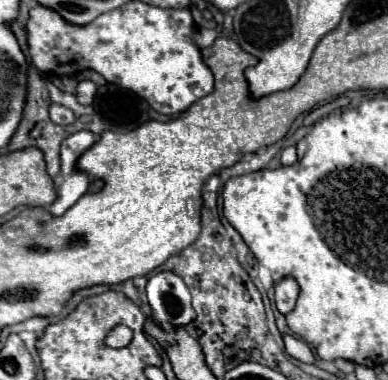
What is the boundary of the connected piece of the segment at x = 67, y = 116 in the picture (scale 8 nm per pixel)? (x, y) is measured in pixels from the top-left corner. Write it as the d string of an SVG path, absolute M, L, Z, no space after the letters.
M53 104L51 110L49 110L49 114L51 114L51 120L53 120L55 124L61 124L61 126L67 126L67 124L73 124L73 122L75 122L73 112L71 112L69 108L61 106L61 104Z

